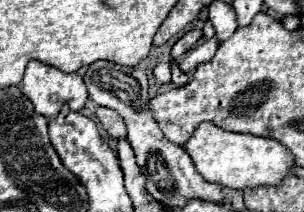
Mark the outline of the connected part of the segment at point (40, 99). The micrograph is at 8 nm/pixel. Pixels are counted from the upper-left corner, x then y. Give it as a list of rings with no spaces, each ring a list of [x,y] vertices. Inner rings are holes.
[[[30,60],[22,80],[22,92],[30,98],[36,112],[50,118],[64,104],[80,110],[88,98],[84,80],[74,72],[66,74],[50,64]]]

